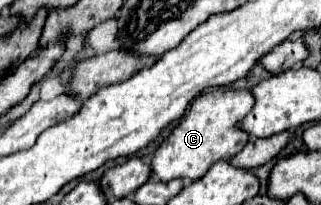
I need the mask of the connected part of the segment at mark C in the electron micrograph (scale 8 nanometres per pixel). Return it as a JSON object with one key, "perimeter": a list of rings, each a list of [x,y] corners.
{"perimeter":[[[211,90],[197,96],[185,118],[155,150],[151,158],[151,176],[161,182],[175,178],[199,180],[215,162],[235,156],[249,140],[249,136],[237,128],[237,120],[241,120],[251,106],[253,94],[249,90]]]}

